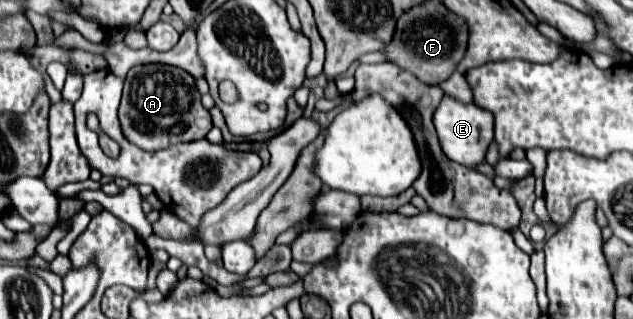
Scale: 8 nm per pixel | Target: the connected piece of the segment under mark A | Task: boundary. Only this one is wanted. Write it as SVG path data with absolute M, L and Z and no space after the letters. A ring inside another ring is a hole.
M138 65L126 75L120 101L120 123L126 139L148 151L204 139L212 129L210 113L200 103L194 77L170 65Z

